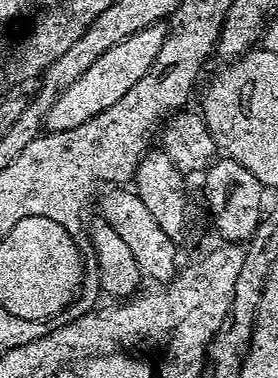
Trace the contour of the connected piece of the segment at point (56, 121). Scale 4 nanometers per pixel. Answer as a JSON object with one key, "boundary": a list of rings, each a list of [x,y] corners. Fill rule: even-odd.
{"boundary":[[[163,23],[145,26],[143,30],[109,47],[79,79],[55,97],[43,117],[43,125],[53,133],[69,131],[73,127],[81,127],[81,123],[89,123],[89,119],[93,119],[93,115],[101,115],[105,107],[113,107],[113,103],[117,103],[117,99],[121,99],[121,95],[125,95],[125,91],[129,91],[141,75],[145,75],[153,59],[157,59],[157,51],[161,51],[161,43],[168,32],[168,26]]]}

